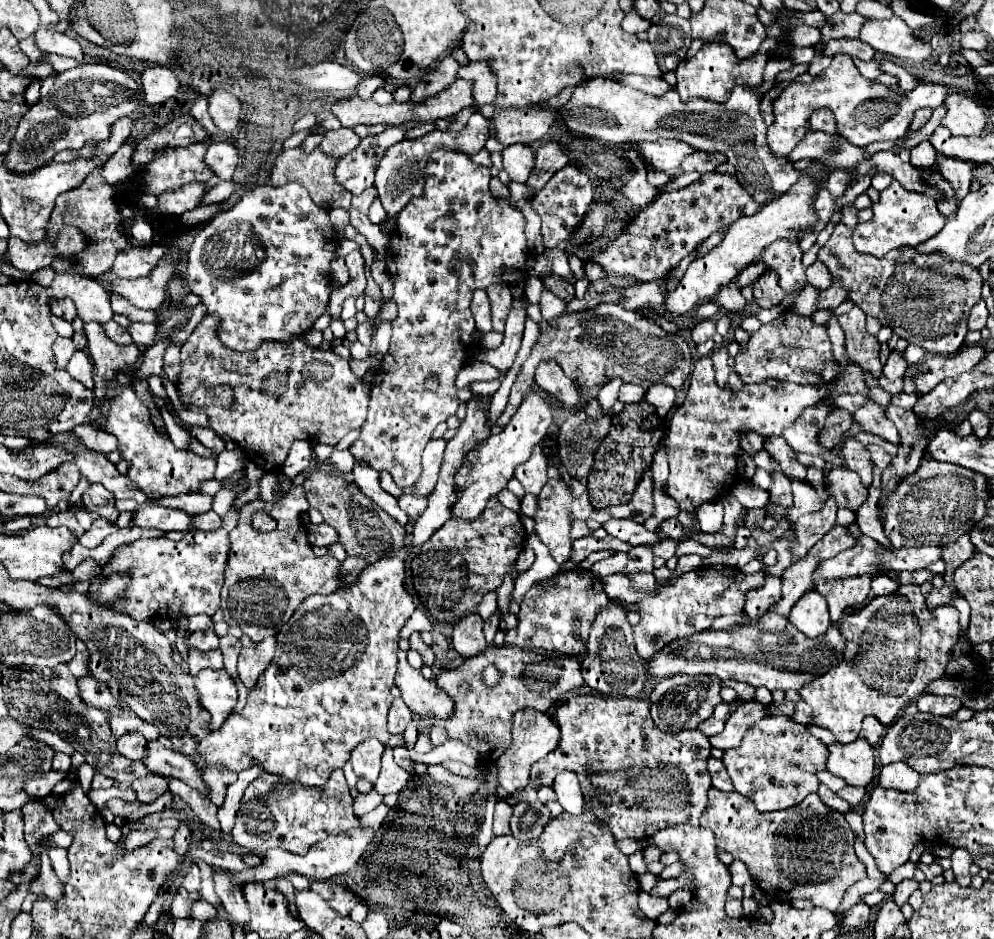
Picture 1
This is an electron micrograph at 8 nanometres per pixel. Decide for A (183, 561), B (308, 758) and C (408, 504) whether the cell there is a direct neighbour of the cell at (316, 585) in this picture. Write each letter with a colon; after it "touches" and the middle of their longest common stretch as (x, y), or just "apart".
A: touches (224, 569)
B: touches (302, 602)
C: apart

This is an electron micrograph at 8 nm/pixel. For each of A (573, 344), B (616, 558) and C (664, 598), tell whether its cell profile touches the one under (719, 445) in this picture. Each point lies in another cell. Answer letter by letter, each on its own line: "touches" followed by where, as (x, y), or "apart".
A: touches (692, 368)
B: apart
C: apart

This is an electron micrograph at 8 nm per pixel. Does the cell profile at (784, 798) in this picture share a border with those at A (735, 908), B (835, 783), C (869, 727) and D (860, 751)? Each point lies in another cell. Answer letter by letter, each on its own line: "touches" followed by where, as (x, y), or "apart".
A: apart
B: touches (817, 777)
C: apart
D: touches (826, 756)

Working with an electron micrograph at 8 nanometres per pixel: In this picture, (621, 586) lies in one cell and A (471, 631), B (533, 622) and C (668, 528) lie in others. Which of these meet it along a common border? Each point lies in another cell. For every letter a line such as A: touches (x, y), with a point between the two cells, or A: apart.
A: apart
B: touches (603, 589)
C: apart

